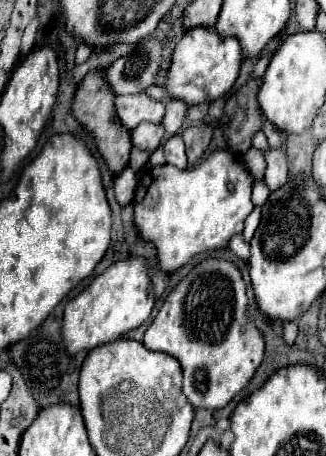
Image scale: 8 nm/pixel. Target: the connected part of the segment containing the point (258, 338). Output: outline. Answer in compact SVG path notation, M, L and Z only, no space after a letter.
M209 257L201 263L197 263L185 279L181 279L179 285L173 287L173 291L167 295L163 307L155 315L153 323L147 327L143 345L149 351L161 351L167 355L173 355L183 369L183 393L189 399L189 403L199 409L221 409L225 407L235 393L239 393L249 379L253 377L255 369L259 367L263 359L263 335L251 323L251 317L247 313L247 295L245 295L245 281L241 277L241 271L237 269L235 263Z

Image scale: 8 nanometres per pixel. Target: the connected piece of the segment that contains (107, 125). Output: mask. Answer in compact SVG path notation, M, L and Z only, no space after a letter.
M95 69L95 71L89 71L85 75L85 79L81 81L77 93L75 93L75 99L73 99L73 115L77 117L77 121L93 135L103 159L107 161L109 169L117 175L123 171L123 167L127 165L129 161L129 153L131 153L131 135L127 133L127 129L115 121L119 119L117 117L117 111L115 111L115 93L111 91L107 79L105 79L105 73L101 69Z

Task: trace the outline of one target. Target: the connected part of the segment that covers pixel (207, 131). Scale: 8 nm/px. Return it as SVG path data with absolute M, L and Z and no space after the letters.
M199 125L199 127L189 127L181 133L183 141L185 141L185 151L187 151L187 159L189 165L195 165L197 159L203 155L203 151L207 149L209 141L211 141L211 127L209 125Z

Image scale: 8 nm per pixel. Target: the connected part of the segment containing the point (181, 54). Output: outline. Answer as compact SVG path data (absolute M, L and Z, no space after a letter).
M193 27L185 33L185 37L173 51L173 61L169 67L165 89L173 99L179 99L187 105L215 101L227 95L233 83L237 81L241 59L243 53L237 37L223 39L213 27Z

